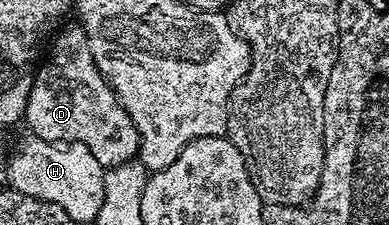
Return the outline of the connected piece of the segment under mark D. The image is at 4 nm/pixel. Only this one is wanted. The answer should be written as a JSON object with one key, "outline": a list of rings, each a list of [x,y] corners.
{"outline":[[[74,20],[67,24],[55,33],[52,46],[36,69],[27,99],[25,125],[37,139],[86,146],[105,170],[135,161],[140,151],[138,130],[98,70],[84,28]]]}

